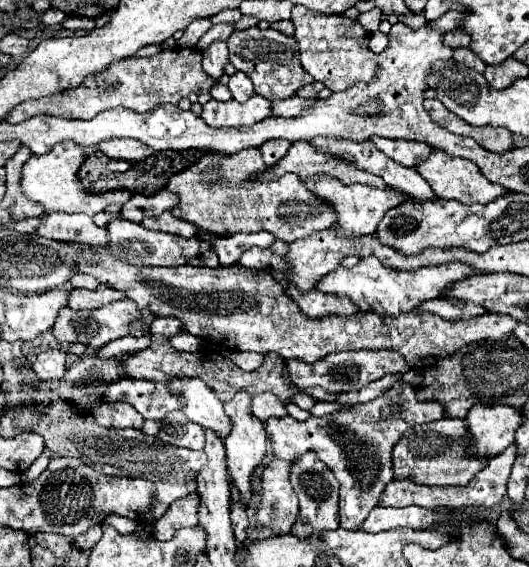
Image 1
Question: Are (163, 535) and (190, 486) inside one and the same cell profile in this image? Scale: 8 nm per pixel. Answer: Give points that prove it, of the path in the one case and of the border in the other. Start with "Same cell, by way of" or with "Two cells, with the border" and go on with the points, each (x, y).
Two cells, with the border (153, 522), (160, 519), (174, 501), (196, 493)

